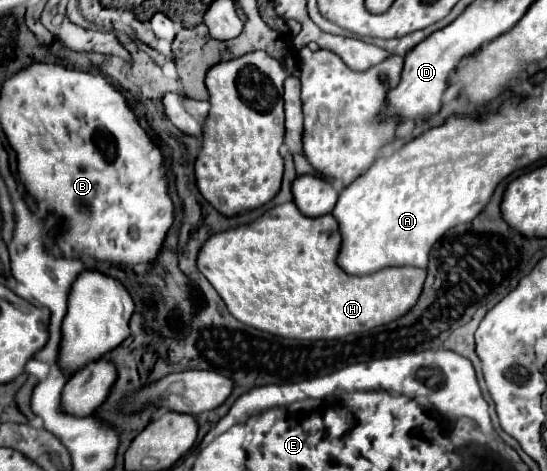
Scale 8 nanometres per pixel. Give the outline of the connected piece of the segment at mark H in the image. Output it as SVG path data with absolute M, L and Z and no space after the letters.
M291 201L267 209L257 221L209 237L197 255L197 269L215 287L235 319L249 327L289 339L339 339L351 333L369 331L401 317L411 305L415 305L423 289L425 269L393 267L381 269L373 275L347 275L335 263L339 245L341 235L333 215L305 217Z

